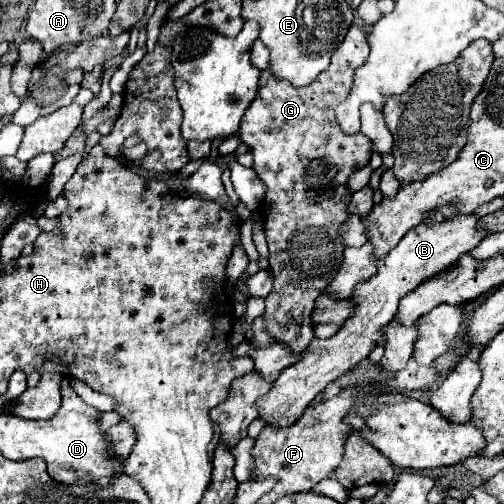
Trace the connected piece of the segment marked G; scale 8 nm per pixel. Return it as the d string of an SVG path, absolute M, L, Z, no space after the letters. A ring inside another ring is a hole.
M352 25L332 53L330 67L310 85L294 87L284 79L276 79L270 69L264 69L260 73L258 95L246 109L238 131L240 141L252 151L254 171L268 189L266 203L260 205L270 247L268 263L274 277L274 289L266 297L266 329L276 341L288 341L296 349L304 349L314 339L312 311L316 297L324 293L342 265L344 241L340 227L350 215L348 203L352 197L348 179L356 169L368 165L372 155L368 137L362 133L344 133L334 115L334 109L350 95L354 71L364 65L368 53L368 33ZM320 157L324 157L324 165L310 165Z

